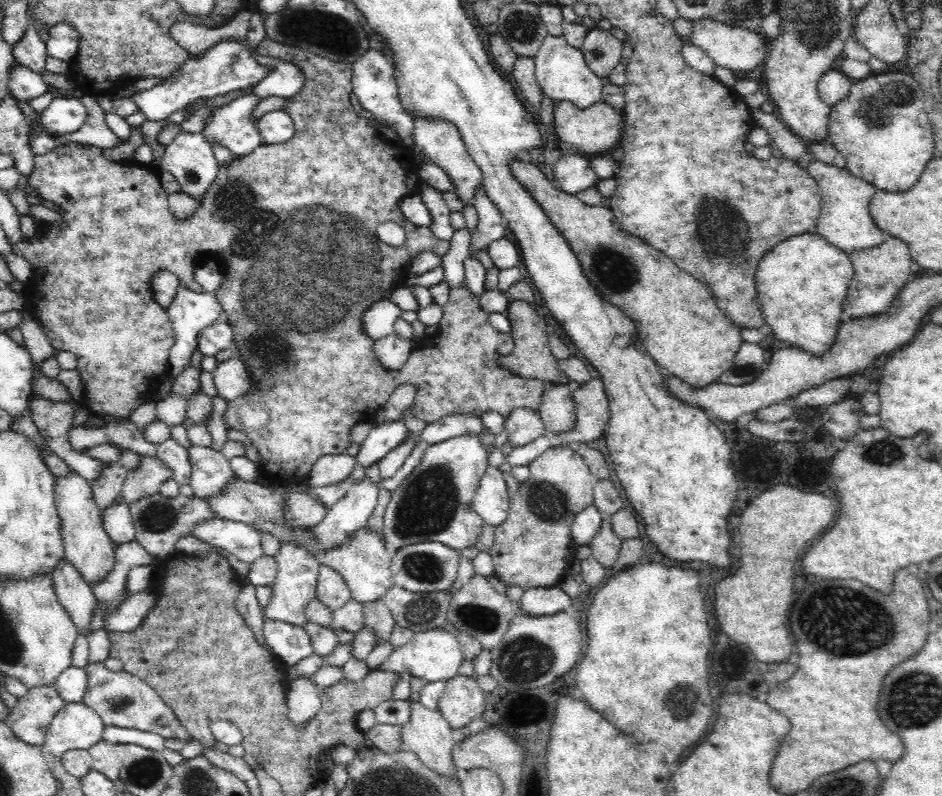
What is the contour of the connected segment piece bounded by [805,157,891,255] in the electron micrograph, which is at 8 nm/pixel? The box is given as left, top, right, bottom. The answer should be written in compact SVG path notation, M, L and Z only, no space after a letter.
M813 157L805 169L816 179L822 195L821 213L814 228L817 234L848 255L850 252L876 247L891 237L877 227L869 211L871 198L877 191L876 187L861 178L856 178L846 168L838 168Z

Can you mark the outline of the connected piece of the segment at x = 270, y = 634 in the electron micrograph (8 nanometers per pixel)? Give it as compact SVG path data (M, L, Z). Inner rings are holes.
M262 607L262 623L265 646L288 666L313 654L310 635L304 628L267 618L265 607Z

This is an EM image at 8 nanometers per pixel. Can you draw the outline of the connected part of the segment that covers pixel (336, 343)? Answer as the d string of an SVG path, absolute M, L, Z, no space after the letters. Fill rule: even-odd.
M288 50L288 60L304 73L305 81L302 90L289 98L287 113L293 118L296 132L288 142L282 144L260 144L248 155L233 158L230 164L218 164L214 181L206 188L202 200L198 202L196 210L180 220L174 216L169 207L167 193L162 188L160 176L156 169L137 165L135 163L115 163L103 156L103 150L94 146L83 145L81 142L76 144L62 144L60 150L50 152L46 156L35 156L33 159L32 172L29 174L27 184L33 186L46 199L52 201L57 209L54 213L58 215L60 222L58 224L49 224L36 219L36 234L28 240L16 242L13 245L14 252L25 258L28 264L32 265L32 276L28 284L24 283L21 295L30 302L30 308L34 316L44 331L44 334L50 339L52 347L56 350L67 350L76 356L78 361L77 369L84 384L84 407L91 414L116 415L116 417L128 418L129 415L139 406L140 400L146 399L155 392L167 376L167 365L169 358L169 349L174 343L174 331L167 316L167 309L157 303L152 292L152 278L161 270L168 270L174 276L177 276L184 287L192 291L201 293L202 287L193 282L192 272L194 264L198 264L204 258L214 258L219 264L219 268L225 275L223 283L214 293L216 300L220 303L223 310L224 320L231 326L233 336L236 342L235 353L242 358L244 365L250 373L250 381L254 385L254 390L228 403L228 412L224 416L226 427L243 433L250 439L254 448L260 453L262 464L258 466L258 472L270 483L270 486L292 486L295 483L303 482L306 472L312 468L312 465L321 456L332 454L342 454L350 446L350 431L352 427L362 422L374 421L375 415L382 409L388 401L394 390L403 383L412 384L418 396L411 406L412 413L416 418L424 423L436 423L436 420L444 416L454 414L472 414L481 417L488 411L493 411L502 417L508 417L515 409L526 408L530 411L539 411L540 402L542 402L543 383L540 379L524 379L512 375L512 371L504 366L497 364L496 355L508 356L515 350L515 342L509 333L496 332L495 328L488 323L489 313L480 309L478 297L470 294L470 290L463 283L460 288L449 290L449 300L442 306L442 318L439 322L439 331L434 338L434 347L424 346L413 350L408 358L406 365L400 372L389 372L380 365L380 362L374 355L373 342L364 327L360 316L362 312L376 300L386 298L398 286L405 285L406 274L410 271L409 262L413 256L419 252L431 252L434 255L442 256L448 252L450 241L440 240L434 237L430 227L417 227L410 221L404 219L400 212L400 201L403 198L414 194L410 188L406 188L406 176L410 171L402 168L400 160L390 152L392 148L388 146L390 142L386 137L379 134L376 123L360 116L350 104L350 92L353 92L351 83L353 73L353 63L346 61L334 62L333 60L324 60L322 56L308 56L308 52L296 52ZM382 222L394 222L404 229L406 240L398 247L389 247L382 242L376 234L376 228Z

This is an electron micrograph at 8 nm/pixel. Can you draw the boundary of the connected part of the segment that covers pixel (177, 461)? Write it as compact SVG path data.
M168 439L161 443L152 443L146 440L138 440L134 444L134 452L140 457L151 456L162 460L172 471L173 480L179 485L190 485L191 464L189 464L189 454L176 439Z

